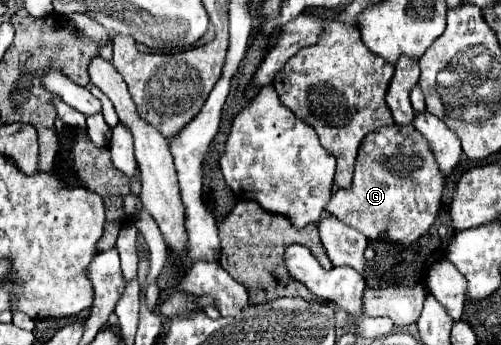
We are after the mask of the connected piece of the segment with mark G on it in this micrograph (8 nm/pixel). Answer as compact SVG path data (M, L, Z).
M399 124L383 126L383 130L369 134L361 142L353 184L349 190L339 190L331 196L327 204L327 212L331 212L343 224L365 234L367 240L389 240L399 244L413 244L437 220L443 186L445 186L445 178L437 170L435 156L431 154L427 142L423 142L419 130L415 130L415 126L399 126Z

